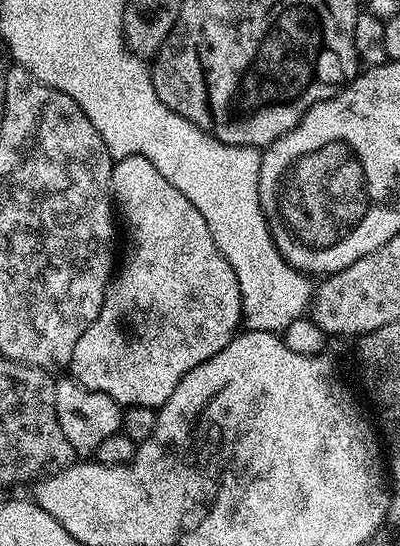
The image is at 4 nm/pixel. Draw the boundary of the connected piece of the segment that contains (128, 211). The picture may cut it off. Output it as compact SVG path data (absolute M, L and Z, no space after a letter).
M139 154L117 159L114 162L114 171L110 181L110 193L116 203L121 225L122 222L126 225L126 259L123 262L121 259L116 273L111 277L110 285L106 288L104 304L98 313L98 319L88 327L84 336L80 336L80 340L76 340L76 348L72 348L72 360L68 367L68 374L84 388L108 396L123 408L132 406L157 408L166 403L168 396L172 396L176 384L180 384L180 380L185 374L192 372L192 368L204 364L204 360L216 356L216 352L220 352L220 348L224 348L234 338L234 335L239 333L242 322L240 284L236 280L236 272L232 272L232 264L228 264L228 260L224 260L220 248L216 248L216 244L212 240L212 232L208 228L204 216L200 216L200 212L192 204L192 200L188 200L188 196L184 196L179 190L172 188L172 184L168 184L168 180L164 180L164 176L160 176L160 172L156 172L152 160Z

